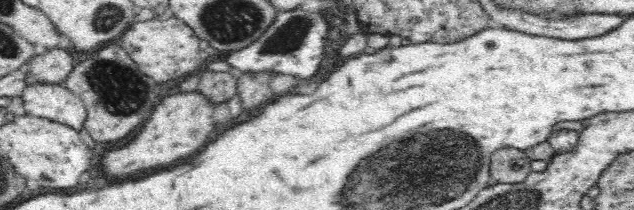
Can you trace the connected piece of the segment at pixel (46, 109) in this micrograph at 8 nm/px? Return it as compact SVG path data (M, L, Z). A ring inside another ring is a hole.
M55 83L28 84L21 97L27 115L61 122L75 130L83 128L85 106L68 88Z

